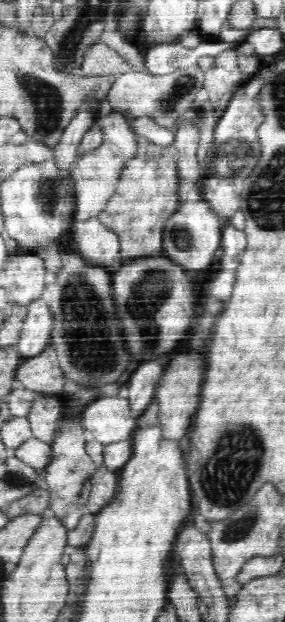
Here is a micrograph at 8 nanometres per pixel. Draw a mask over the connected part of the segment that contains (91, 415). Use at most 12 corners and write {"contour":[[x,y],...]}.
{"contour":[[102,397],[85,409],[82,424],[103,444],[138,429],[129,399]]}

